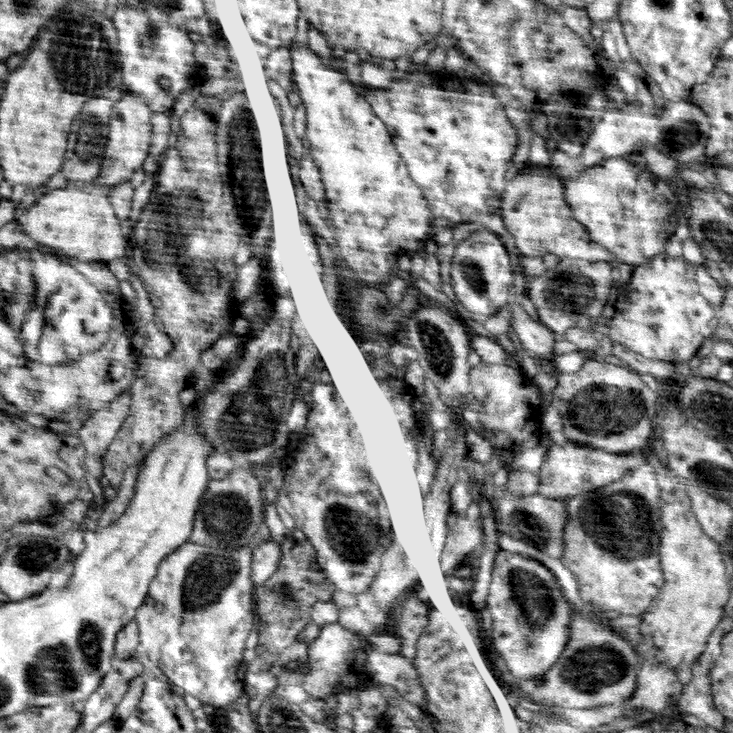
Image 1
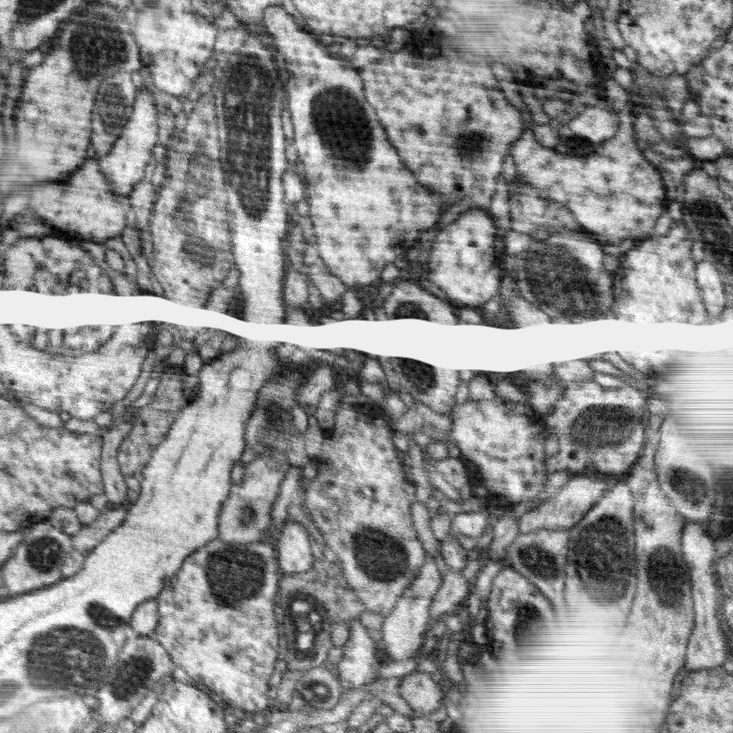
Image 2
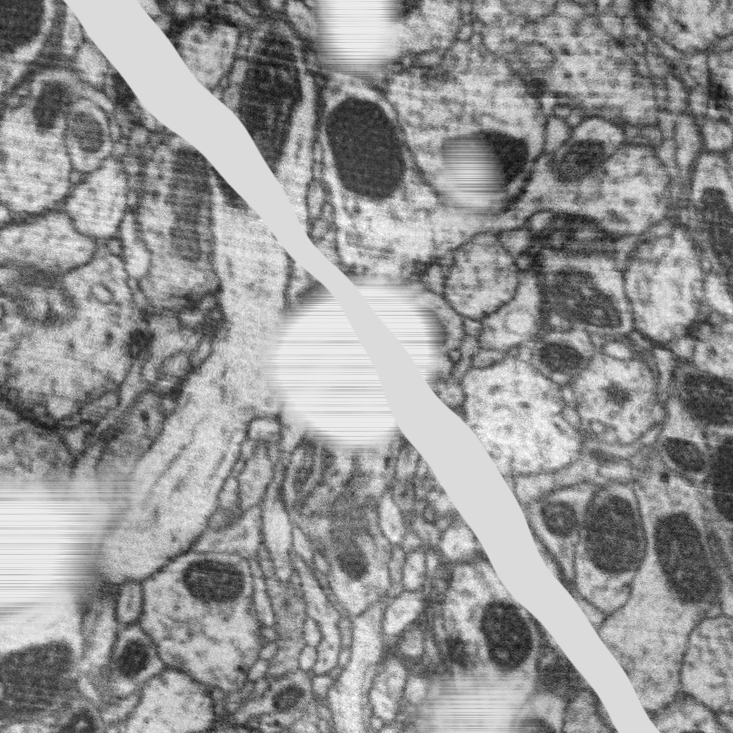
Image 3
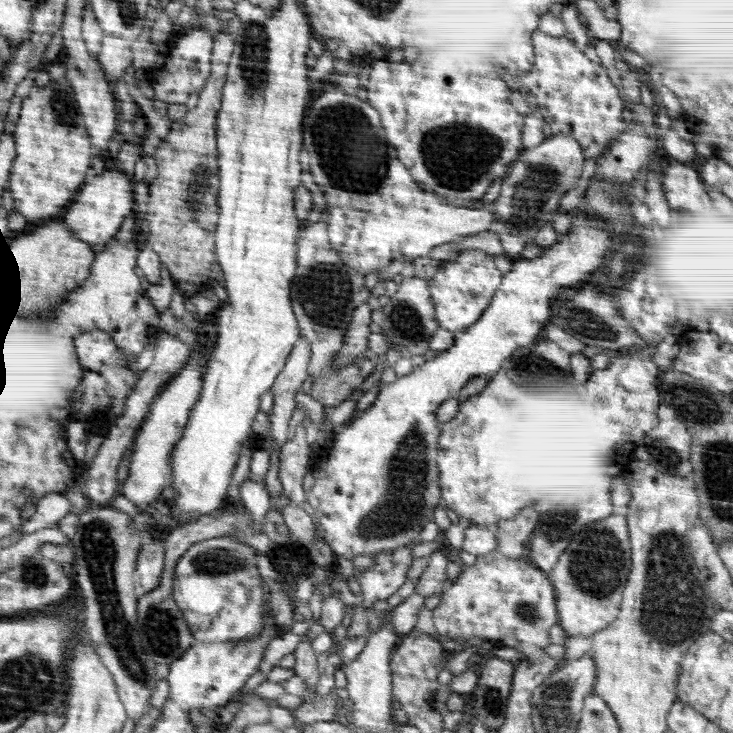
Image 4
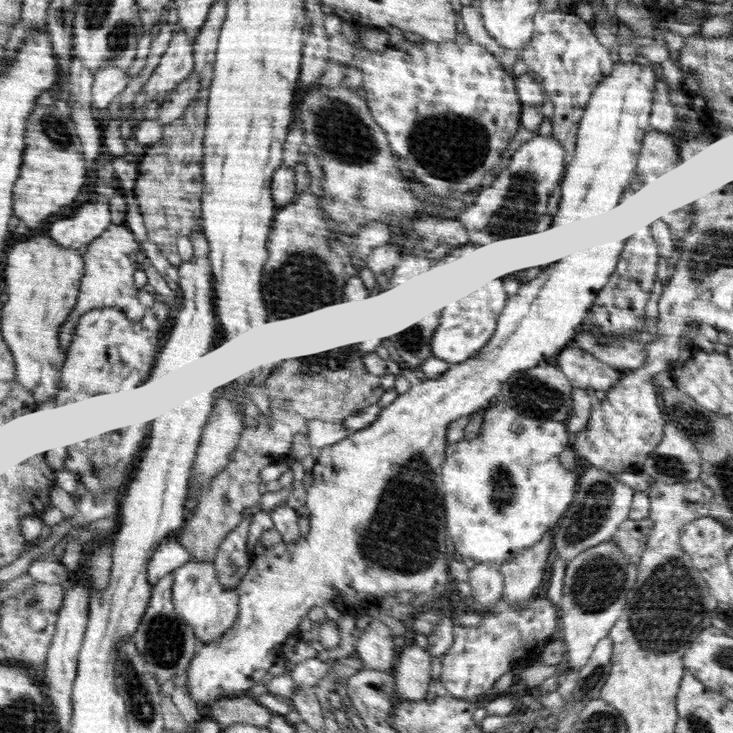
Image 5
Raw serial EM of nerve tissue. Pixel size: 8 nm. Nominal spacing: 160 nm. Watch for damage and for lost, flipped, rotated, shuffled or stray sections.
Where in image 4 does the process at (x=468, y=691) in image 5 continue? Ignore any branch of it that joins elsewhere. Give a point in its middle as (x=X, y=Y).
(x=505, y=602)

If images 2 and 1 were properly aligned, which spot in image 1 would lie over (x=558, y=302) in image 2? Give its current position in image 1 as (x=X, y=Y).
(x=570, y=317)

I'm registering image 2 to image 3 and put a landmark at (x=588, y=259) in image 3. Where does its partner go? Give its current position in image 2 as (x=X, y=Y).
(x=577, y=249)

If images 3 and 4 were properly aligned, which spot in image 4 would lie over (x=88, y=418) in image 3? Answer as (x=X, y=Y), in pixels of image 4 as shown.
(x=105, y=409)

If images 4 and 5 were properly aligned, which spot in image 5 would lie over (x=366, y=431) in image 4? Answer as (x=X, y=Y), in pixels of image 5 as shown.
(x=365, y=450)

